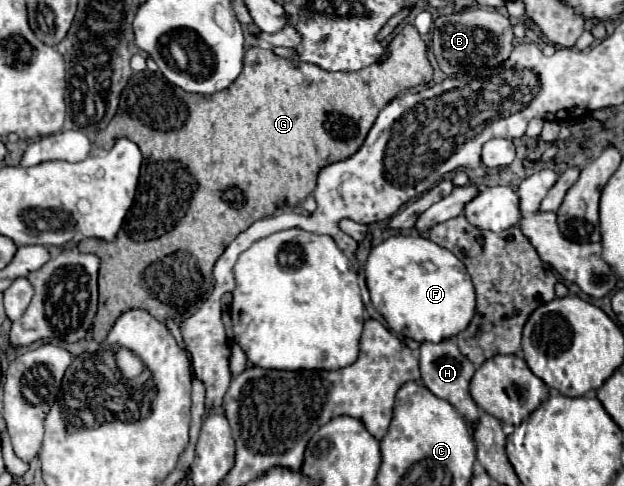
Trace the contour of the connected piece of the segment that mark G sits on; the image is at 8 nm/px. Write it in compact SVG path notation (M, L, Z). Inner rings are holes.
M405 25L397 35L395 35L395 39L389 43L389 49L387 49L387 55L385 55L387 59L381 59L381 61L377 61L377 63L373 63L371 67L365 67L365 69L359 69L359 71L347 72L347 71L325 71L325 69L321 69L319 65L313 65L313 63L301 63L301 61L291 61L291 59L283 59L283 57L279 57L279 55L275 55L271 49L261 49L261 47L251 47L247 53L245 53L245 57L243 57L243 71L241 71L241 75L231 83L231 87L229 89L225 89L225 91L219 91L219 93L213 93L213 95L199 95L199 93L187 93L185 89L175 89L175 85L171 85L171 83L167 83L163 77L155 77L153 73L135 73L131 79L129 79L129 83L127 83L127 87L123 89L123 93L121 93L121 103L119 103L119 109L117 109L117 115L111 119L111 123L107 125L107 129L103 129L103 131L99 131L99 135L97 135L97 139L95 139L95 145L97 147L101 147L101 149L111 149L113 145L115 145L115 141L117 139L121 139L121 137L127 137L127 139L131 139L133 143L137 143L137 147L141 149L141 153L143 153L143 157L147 159L147 161L151 161L151 163L157 163L157 167L147 167L147 169L143 169L143 173L141 173L141 185L137 187L137 195L135 195L135 203L133 203L133 207L131 207L131 211L127 213L127 217L125 217L125 223L123 223L123 229L119 231L119 235L117 235L117 239L113 241L113 243L107 243L107 241L101 241L101 239L83 239L81 243L79 243L79 251L81 253L95 253L95 255L99 255L99 259L101 259L101 267L99 267L99 311L97 311L97 315L95 315L95 321L93 321L93 339L95 341L103 341L105 337L107 337L107 333L109 333L109 329L113 327L113 323L117 321L117 317L121 315L121 313L125 313L125 311L129 311L129 309L143 309L143 311L149 311L153 317L157 317L159 321L165 321L167 317L175 317L175 315L181 315L181 313L185 313L185 299L187 299L187 307L189 305L193 305L197 299L199 299L199 295L201 295L201 289L205 291L205 289L209 289L209 285L211 285L211 269L213 269L213 265L215 265L215 261L219 259L219 255L225 251L225 247L243 231L243 229L247 229L247 225L251 225L253 221L257 221L257 219L261 219L261 217L267 217L267 215L273 215L279 207L291 207L291 209L295 209L297 207L297 203L301 203L313 189L315 189L315 179L317 179L317 173L319 173L319 169L323 169L325 165L329 165L329 163L335 163L335 161L341 161L341 159L347 159L347 157L351 157L361 145L363 145L363 141L365 141L365 137L367 137L367 133L369 133L369 129L371 129L371 125L375 123L375 119L377 119L377 115L379 115L379 111L389 103L389 101L393 101L401 91L405 91L405 89L411 89L411 87L417 87L417 85L423 85L423 83L429 83L431 79L433 79L433 69L431 69L431 65L429 65L429 59L427 59L427 45L425 45L425 41L421 39L421 35L417 33L417 29L413 27L413 25ZM183 93L187 93L187 109L183 109ZM219 137L225 137L225 139L221 139L221 145L219 147L215 147L215 139L219 139ZM159 163L167 163L167 169L161 169L159 167Z

